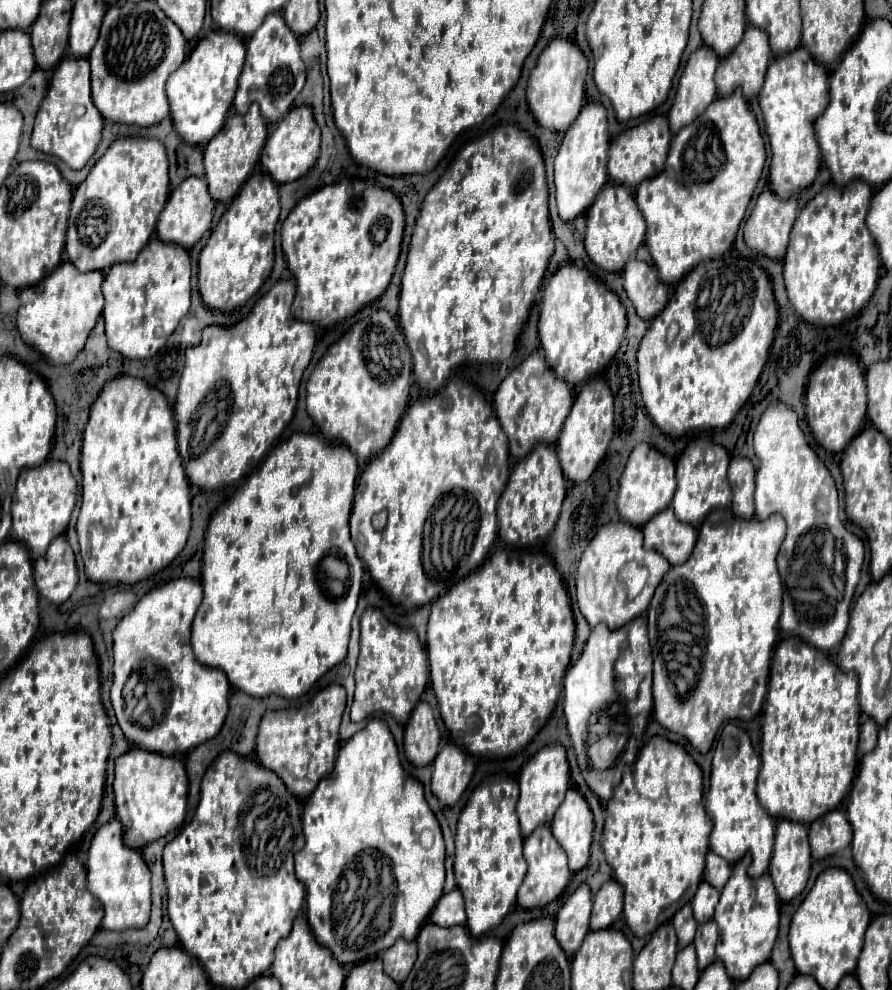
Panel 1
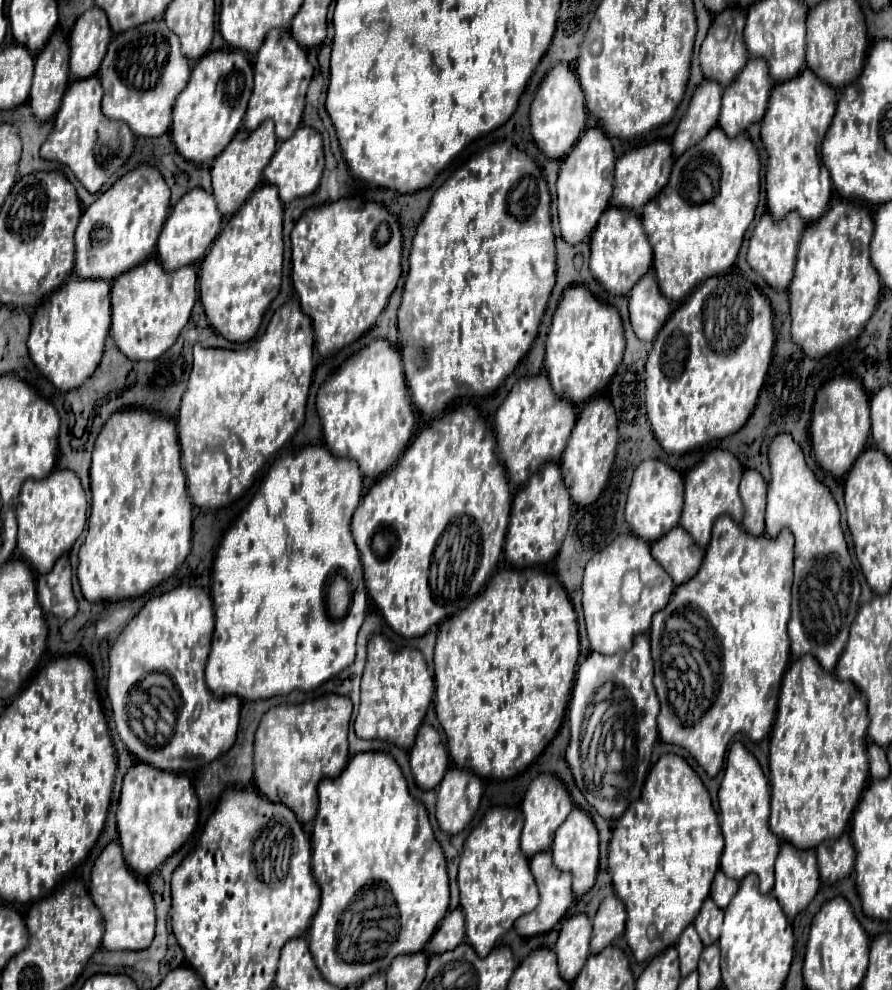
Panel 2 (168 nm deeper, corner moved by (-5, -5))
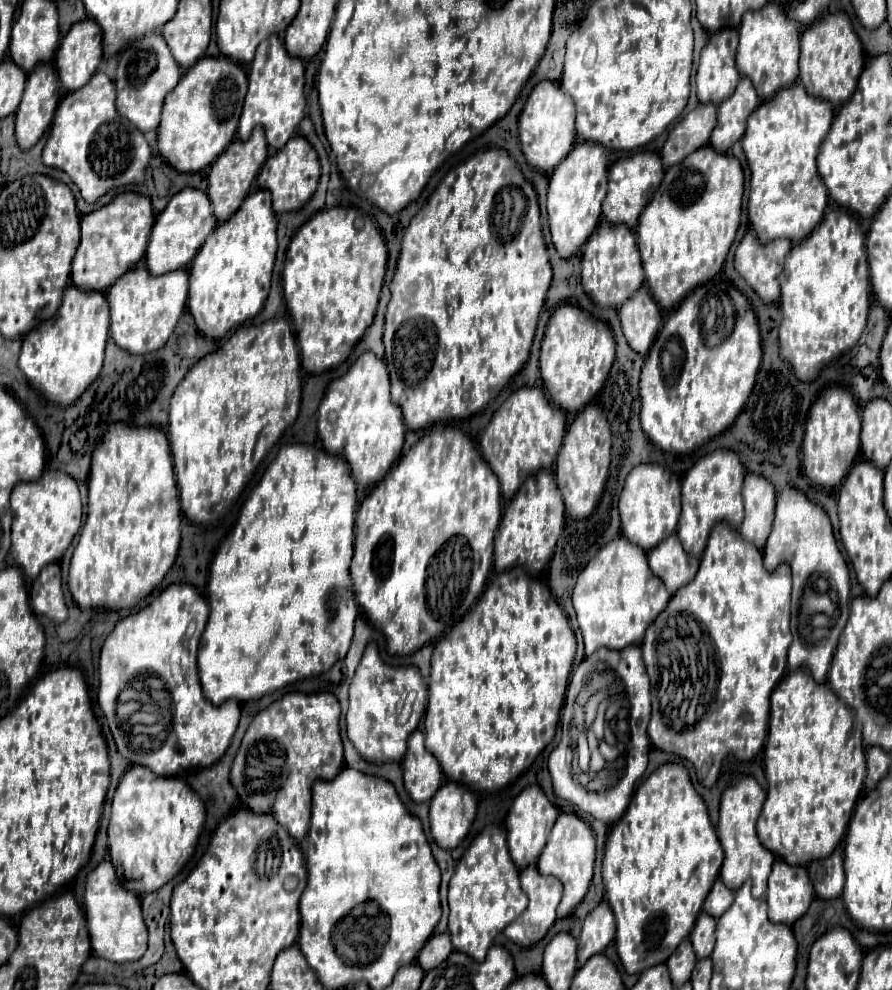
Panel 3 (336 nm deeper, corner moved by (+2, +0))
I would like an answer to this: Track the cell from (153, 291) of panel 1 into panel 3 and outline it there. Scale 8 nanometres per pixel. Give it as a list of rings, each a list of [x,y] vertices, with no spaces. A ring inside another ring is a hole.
[[[145,267],[127,271],[105,293],[111,309],[111,339],[131,355],[145,355],[161,349],[185,311],[187,287],[187,271],[183,269],[161,277],[153,277]]]

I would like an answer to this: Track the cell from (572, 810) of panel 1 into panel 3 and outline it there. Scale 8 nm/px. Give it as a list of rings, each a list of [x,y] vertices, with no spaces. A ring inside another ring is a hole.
[[[559,813],[549,833],[547,845],[537,863],[537,871],[541,875],[557,877],[563,883],[563,897],[557,909],[559,919],[569,917],[575,911],[575,907],[583,901],[589,889],[589,883],[593,879],[593,863],[595,863],[595,833],[591,827],[583,819],[579,819],[575,813]]]

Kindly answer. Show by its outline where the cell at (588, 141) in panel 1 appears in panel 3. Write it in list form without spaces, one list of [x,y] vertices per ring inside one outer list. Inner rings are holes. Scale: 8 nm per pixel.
[[[577,143],[575,149],[557,165],[549,179],[547,195],[547,215],[551,239],[557,253],[569,259],[581,251],[585,239],[593,233],[601,217],[601,203],[607,193],[607,159],[603,147],[593,143]]]

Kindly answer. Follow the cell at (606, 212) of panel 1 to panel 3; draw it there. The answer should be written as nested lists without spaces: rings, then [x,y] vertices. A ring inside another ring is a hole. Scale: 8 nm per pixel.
[[[605,221],[593,231],[581,253],[581,283],[585,293],[595,301],[597,307],[619,309],[625,299],[631,299],[633,293],[643,285],[645,273],[641,267],[641,255],[637,251],[635,231],[625,225],[609,225]]]

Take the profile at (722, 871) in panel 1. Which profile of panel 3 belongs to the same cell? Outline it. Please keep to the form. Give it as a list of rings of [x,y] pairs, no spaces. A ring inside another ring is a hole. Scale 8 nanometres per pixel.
[[[719,879],[715,881],[709,897],[705,899],[705,905],[703,905],[703,911],[715,919],[719,919],[733,903],[733,891],[727,889]]]

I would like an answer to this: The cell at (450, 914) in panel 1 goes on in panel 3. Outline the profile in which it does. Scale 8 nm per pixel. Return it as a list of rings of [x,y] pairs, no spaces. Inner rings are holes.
[[[441,933],[441,935],[433,935],[425,947],[421,949],[419,957],[417,957],[417,963],[421,965],[423,971],[431,971],[433,967],[437,967],[437,963],[443,963],[449,953],[453,951],[453,945],[451,945],[451,937],[449,933]]]

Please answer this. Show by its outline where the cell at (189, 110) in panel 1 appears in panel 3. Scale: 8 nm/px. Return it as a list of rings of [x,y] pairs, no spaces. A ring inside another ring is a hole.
[[[203,57],[183,73],[179,85],[167,95],[157,127],[157,149],[181,173],[197,173],[225,151],[235,139],[237,123],[247,95],[247,75],[241,65],[225,57]]]

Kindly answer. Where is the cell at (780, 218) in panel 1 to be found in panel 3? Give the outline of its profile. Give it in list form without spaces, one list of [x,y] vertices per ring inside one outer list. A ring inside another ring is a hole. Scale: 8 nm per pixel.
[[[747,231],[739,243],[735,251],[735,271],[747,281],[763,303],[779,301],[779,275],[791,247],[789,239],[775,239],[761,245],[753,231]]]

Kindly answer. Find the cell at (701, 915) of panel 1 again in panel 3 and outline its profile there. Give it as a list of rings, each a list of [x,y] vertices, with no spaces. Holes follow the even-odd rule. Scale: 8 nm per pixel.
[[[701,913],[691,935],[689,935],[689,941],[693,945],[693,951],[697,955],[697,959],[705,959],[705,957],[711,957],[713,953],[713,947],[715,947],[715,919],[709,917],[707,913]]]

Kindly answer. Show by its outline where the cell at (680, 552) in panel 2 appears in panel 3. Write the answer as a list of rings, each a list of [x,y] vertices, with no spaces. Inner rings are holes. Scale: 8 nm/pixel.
[[[677,535],[661,541],[653,551],[647,553],[647,559],[651,571],[665,583],[671,595],[691,583],[699,567],[699,559],[683,551]]]

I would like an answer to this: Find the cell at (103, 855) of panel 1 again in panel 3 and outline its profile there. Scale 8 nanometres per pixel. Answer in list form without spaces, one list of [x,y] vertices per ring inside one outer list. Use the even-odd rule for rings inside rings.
[[[111,861],[99,863],[87,877],[85,885],[85,917],[91,935],[93,955],[113,961],[127,963],[137,961],[147,951],[147,927],[141,917],[141,901],[137,895],[125,891],[115,875]]]

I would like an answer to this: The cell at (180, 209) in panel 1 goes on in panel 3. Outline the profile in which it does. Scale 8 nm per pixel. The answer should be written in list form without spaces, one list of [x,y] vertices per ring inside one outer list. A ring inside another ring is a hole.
[[[187,187],[187,189],[179,191],[177,195],[173,195],[171,201],[167,203],[167,207],[163,209],[163,213],[157,215],[157,221],[153,225],[147,255],[145,255],[147,271],[151,275],[165,275],[169,271],[189,267],[189,263],[201,249],[207,235],[215,229],[215,225],[217,225],[217,219],[213,215],[209,197],[203,191]]]

